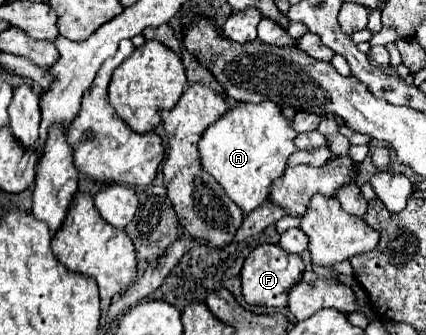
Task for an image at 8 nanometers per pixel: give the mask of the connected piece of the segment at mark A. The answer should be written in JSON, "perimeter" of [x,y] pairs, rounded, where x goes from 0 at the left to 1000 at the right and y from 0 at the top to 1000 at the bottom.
{"perimeter":[[[613,304],[613,310],[552,310],[547,328],[538,328],[528,346],[514,352],[491,388],[481,388],[477,412],[467,418],[467,466],[472,466],[472,496],[486,507],[514,555],[528,567],[528,579],[575,633],[589,639],[599,621],[608,621],[636,579],[641,543],[664,525],[674,501],[674,472],[697,448],[692,436],[692,406],[697,394],[683,382],[678,358],[664,352],[660,322],[641,304]]]}

